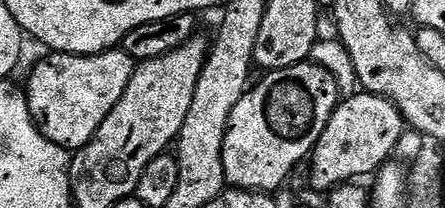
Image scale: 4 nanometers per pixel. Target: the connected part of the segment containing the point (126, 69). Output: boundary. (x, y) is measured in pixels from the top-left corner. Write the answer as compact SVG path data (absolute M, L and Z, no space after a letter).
M121 50L101 52L99 56L73 56L67 52L46 54L46 57L30 72L30 81L24 84L28 110L34 125L56 146L77 150L86 145L100 130L104 118L120 102L136 61Z

